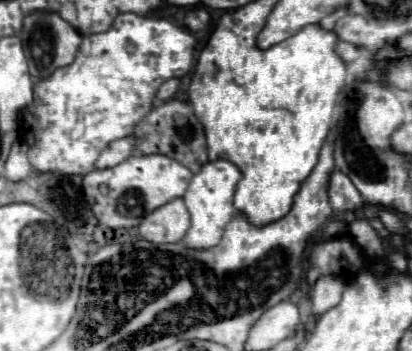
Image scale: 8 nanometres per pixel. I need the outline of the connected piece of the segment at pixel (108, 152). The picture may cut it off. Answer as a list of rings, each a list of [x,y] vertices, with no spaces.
[[[122,138],[122,140],[114,140],[96,160],[96,168],[104,170],[104,168],[112,168],[116,164],[120,164],[122,160],[130,158],[134,154],[134,140],[130,138]]]

